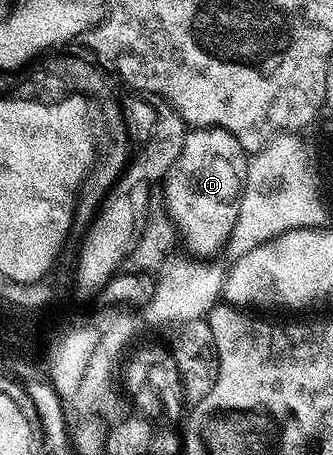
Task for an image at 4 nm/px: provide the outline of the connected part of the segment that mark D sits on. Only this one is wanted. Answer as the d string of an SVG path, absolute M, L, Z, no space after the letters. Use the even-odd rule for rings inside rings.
M211 127L191 128L187 132L184 147L180 147L180 157L176 159L176 163L172 163L160 185L166 213L178 232L181 244L186 244L187 254L198 259L210 259L221 245L225 246L229 242L236 223L238 203L242 200L242 187L246 183L247 164L246 150L240 147L240 143L236 143L236 139L228 131Z

